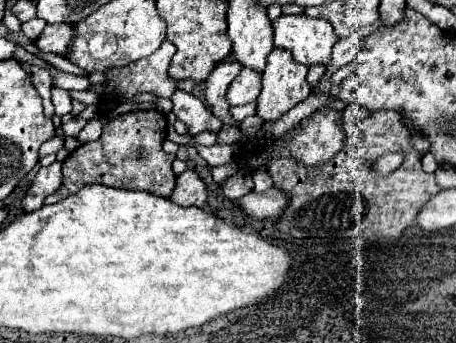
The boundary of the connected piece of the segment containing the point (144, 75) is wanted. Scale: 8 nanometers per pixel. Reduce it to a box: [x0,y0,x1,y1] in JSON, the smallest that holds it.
[107,41,175,101]

